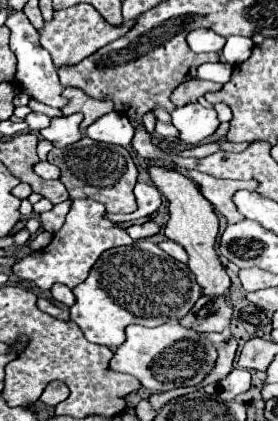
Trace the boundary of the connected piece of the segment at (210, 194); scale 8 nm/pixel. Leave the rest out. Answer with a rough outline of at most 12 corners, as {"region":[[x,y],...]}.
{"region":[[196,170],[186,174],[200,186],[204,198],[228,224],[244,220],[232,196],[238,190],[254,192],[250,182],[218,180]]}

